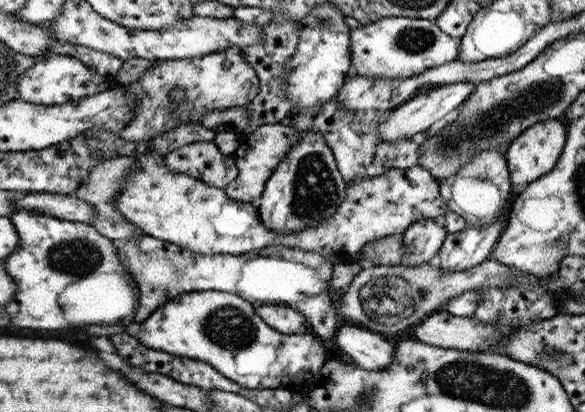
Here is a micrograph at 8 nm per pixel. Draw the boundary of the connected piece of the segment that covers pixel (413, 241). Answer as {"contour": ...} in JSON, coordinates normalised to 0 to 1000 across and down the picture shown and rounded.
{"contour":[[[725,529],[704,541],[689,566],[687,583],[694,597],[694,619],[687,624],[685,643],[701,650],[733,636],[754,609],[766,568],[759,541],[752,534]]]}

